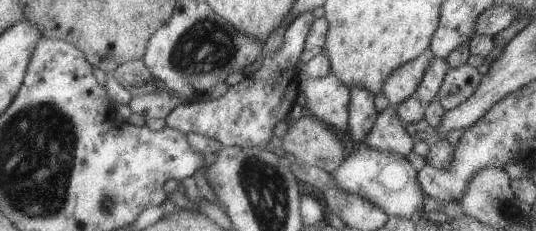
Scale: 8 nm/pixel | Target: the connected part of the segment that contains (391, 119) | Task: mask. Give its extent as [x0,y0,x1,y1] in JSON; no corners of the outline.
[364,106,414,158]

